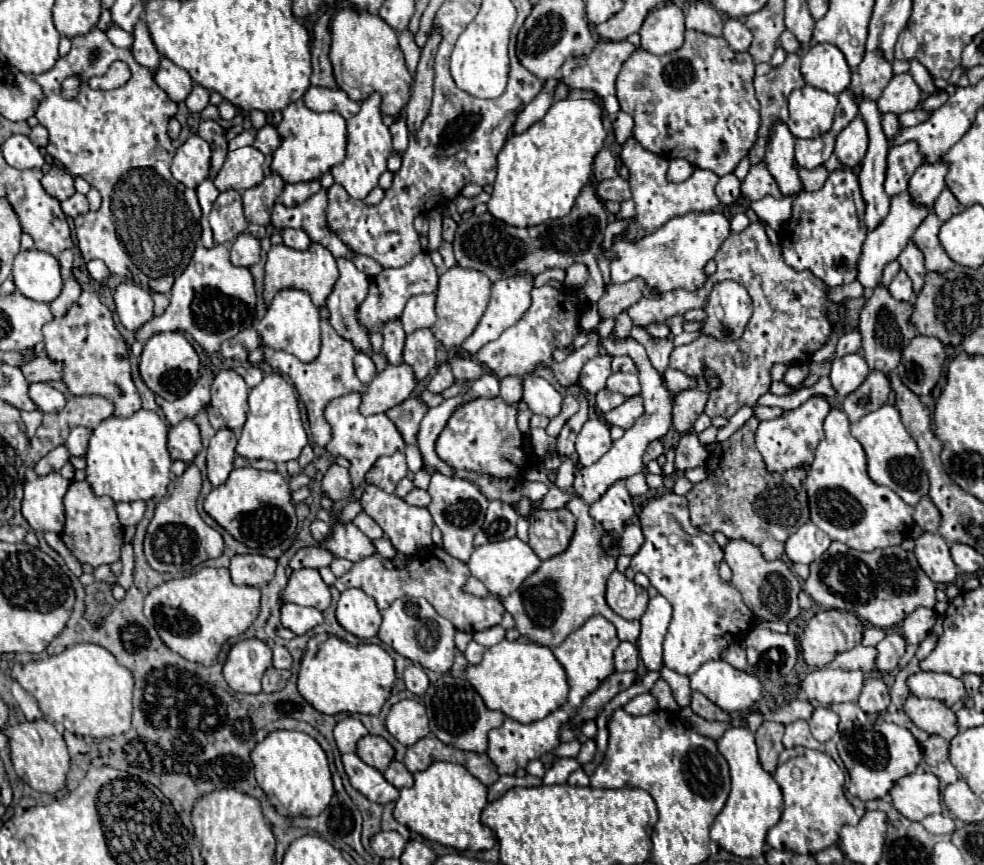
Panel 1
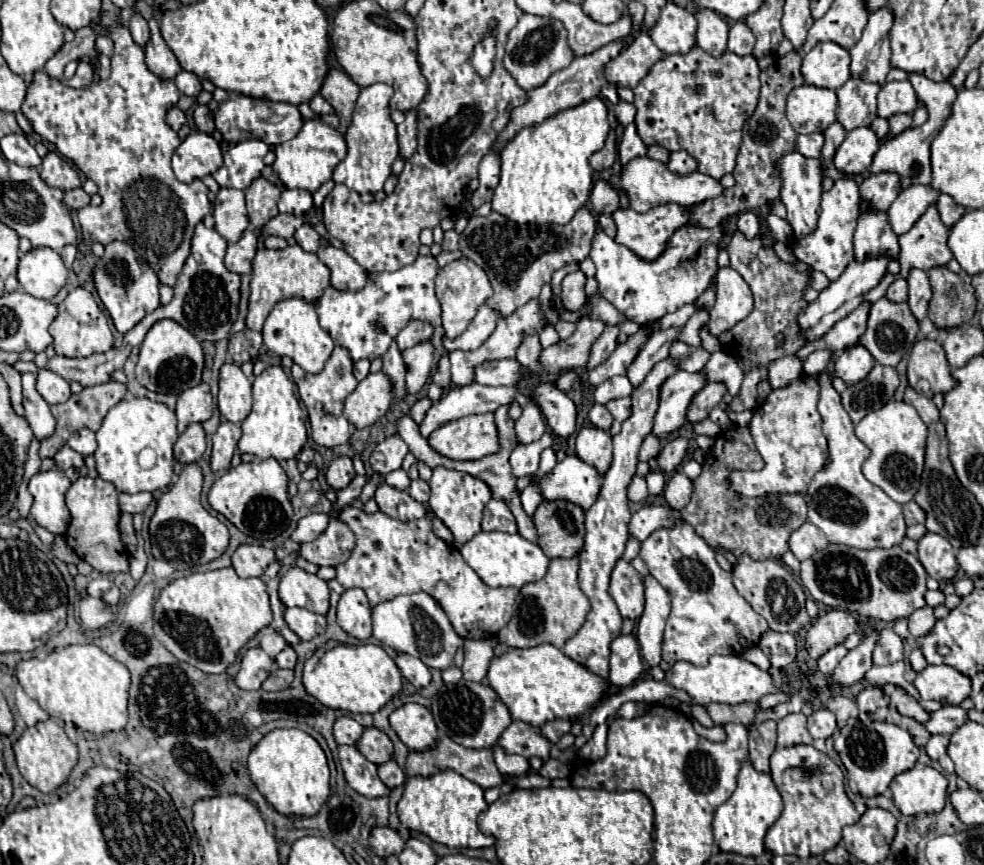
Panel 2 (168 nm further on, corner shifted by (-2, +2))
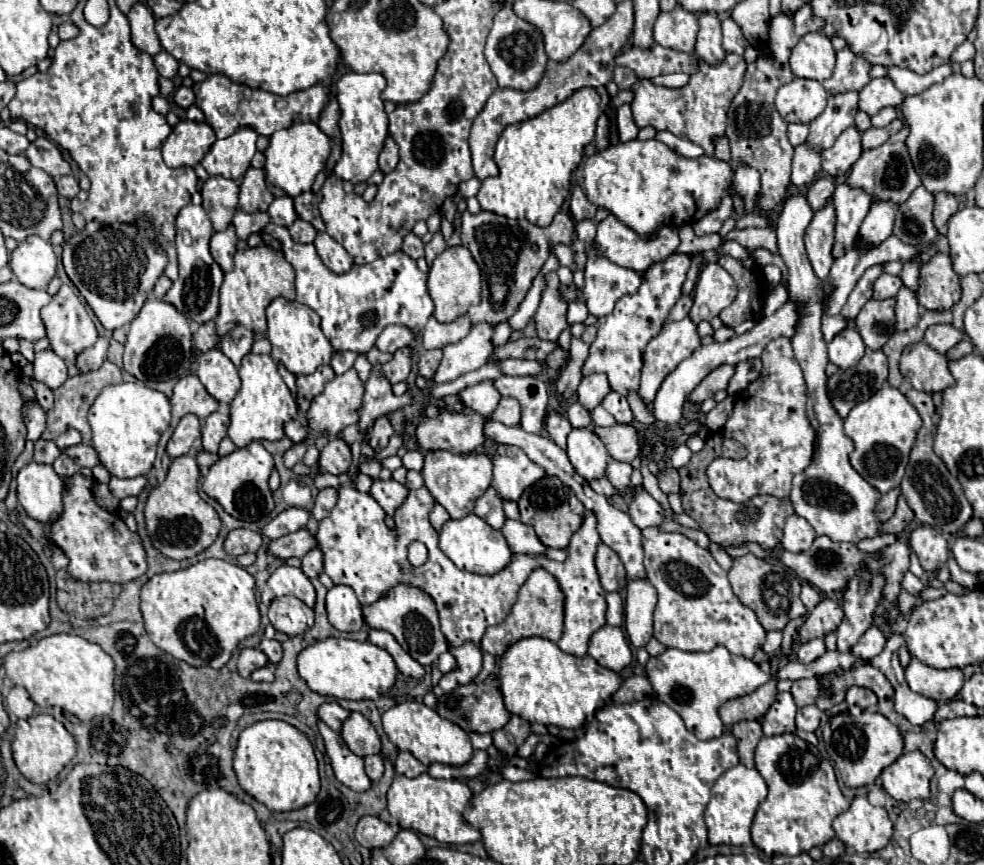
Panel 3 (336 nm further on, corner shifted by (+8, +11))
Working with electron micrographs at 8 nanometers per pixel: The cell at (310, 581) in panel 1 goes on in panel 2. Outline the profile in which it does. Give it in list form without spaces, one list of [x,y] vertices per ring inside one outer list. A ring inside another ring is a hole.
[[[293,566],[279,584],[279,596],[285,606],[301,606],[317,614],[329,610],[329,586],[317,574]]]

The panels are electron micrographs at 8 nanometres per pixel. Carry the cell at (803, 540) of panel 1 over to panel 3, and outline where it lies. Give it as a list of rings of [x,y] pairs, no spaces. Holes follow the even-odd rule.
[[[789,515],[785,519],[785,527],[783,527],[783,539],[781,539],[781,545],[785,551],[791,551],[791,553],[801,553],[805,549],[809,549],[815,541],[815,531],[813,527],[799,515]]]

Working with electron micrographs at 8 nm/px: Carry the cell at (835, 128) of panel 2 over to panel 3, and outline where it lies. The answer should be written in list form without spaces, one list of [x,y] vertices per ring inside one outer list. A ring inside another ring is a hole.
[[[799,145],[795,147],[795,157],[793,157],[793,171],[791,171],[791,185],[793,187],[805,187],[811,185],[821,171],[821,157],[817,151]]]

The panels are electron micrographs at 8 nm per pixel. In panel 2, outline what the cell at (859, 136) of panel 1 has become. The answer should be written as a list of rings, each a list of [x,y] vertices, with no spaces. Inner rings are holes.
[[[869,126],[849,130],[843,144],[835,152],[833,164],[839,172],[861,174],[871,166],[877,148],[879,148],[879,138]]]

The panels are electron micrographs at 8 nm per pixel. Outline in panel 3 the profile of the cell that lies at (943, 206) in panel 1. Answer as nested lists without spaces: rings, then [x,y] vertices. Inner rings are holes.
[[[935,193],[935,211],[933,211],[933,223],[937,229],[945,227],[949,217],[955,215],[959,209],[959,203],[955,195],[951,193]]]

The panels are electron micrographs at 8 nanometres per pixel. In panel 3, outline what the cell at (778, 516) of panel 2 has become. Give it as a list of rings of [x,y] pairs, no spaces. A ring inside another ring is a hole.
[[[721,431],[711,433],[709,439],[705,441],[705,449],[695,453],[691,457],[691,461],[679,469],[681,475],[681,501],[683,501],[683,509],[687,515],[691,515],[695,521],[701,523],[703,531],[709,535],[709,539],[721,547],[729,547],[729,545],[741,545],[745,541],[755,541],[759,543],[763,549],[771,549],[775,547],[781,537],[783,537],[783,523],[785,519],[793,513],[791,507],[791,499],[777,499],[773,495],[759,495],[753,497],[751,501],[743,503],[743,505],[735,505],[727,499],[719,499],[713,489],[707,483],[707,465],[717,459],[717,457],[733,457],[733,459],[741,459],[745,457],[745,449],[737,443],[727,439]]]

